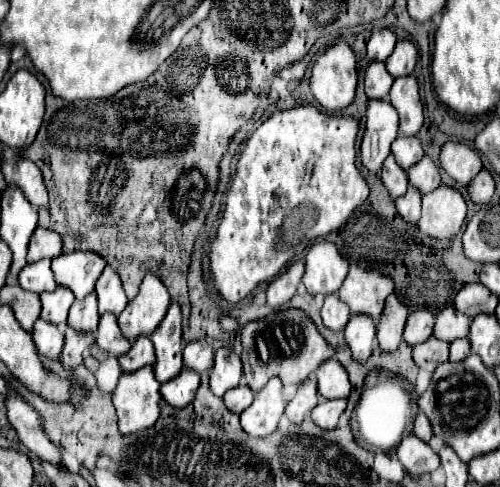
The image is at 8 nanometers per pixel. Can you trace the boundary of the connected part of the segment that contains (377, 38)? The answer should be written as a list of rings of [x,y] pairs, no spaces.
[[[377,29],[373,31],[369,43],[367,43],[367,59],[373,61],[373,59],[379,59],[379,61],[385,61],[393,47],[397,43],[397,35],[393,29]]]

